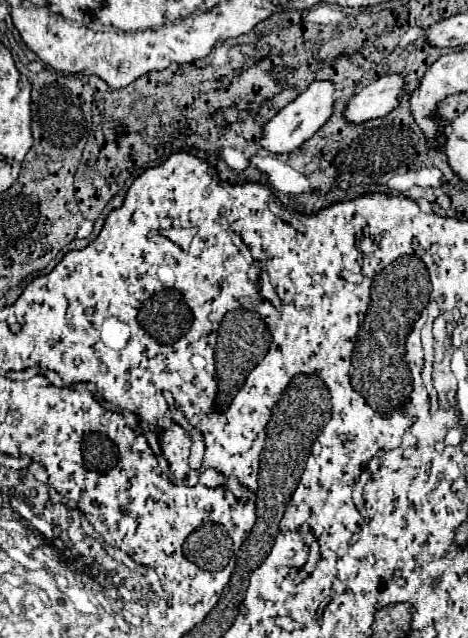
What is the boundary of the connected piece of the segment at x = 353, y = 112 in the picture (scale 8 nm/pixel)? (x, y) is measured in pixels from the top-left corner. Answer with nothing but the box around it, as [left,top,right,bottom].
[343,74,403,124]

